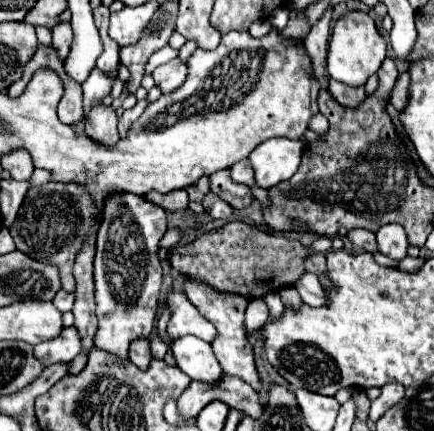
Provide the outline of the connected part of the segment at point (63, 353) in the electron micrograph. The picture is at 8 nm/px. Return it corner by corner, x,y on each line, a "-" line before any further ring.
65,328
61,332
61,336
57,336
55,340
47,340
37,344
35,348
35,358
39,358
39,362
43,362
43,366
51,366
57,362
71,362
77,354
79,354
79,334
75,332
75,328

